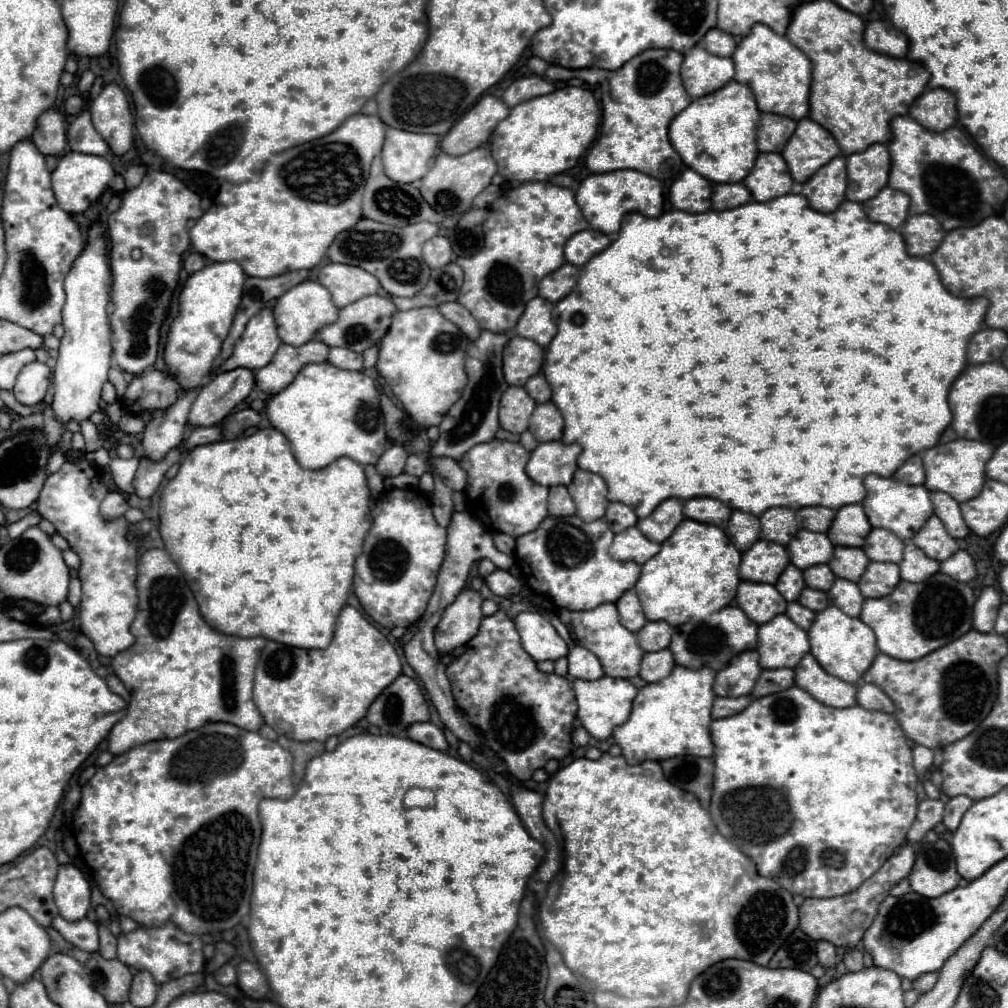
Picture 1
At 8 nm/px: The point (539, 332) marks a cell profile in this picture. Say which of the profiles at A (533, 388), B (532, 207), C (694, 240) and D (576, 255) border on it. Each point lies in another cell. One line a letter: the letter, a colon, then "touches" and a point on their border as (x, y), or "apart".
A: apart
B: touches (529, 301)
C: touches (556, 327)
D: apart

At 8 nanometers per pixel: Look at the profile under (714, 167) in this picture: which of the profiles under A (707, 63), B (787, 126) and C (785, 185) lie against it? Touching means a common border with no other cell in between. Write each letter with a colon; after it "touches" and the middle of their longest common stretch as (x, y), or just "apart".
A: touches (714, 90)
B: touches (756, 133)
C: touches (752, 168)

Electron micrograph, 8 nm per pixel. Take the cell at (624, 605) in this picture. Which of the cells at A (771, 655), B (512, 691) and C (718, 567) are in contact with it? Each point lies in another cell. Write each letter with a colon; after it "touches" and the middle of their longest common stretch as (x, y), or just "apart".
A: apart
B: apart
C: touches (640, 603)

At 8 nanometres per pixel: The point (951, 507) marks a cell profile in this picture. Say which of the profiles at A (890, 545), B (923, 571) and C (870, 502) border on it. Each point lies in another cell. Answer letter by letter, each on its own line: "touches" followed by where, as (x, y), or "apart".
A: apart
B: apart
C: touches (931, 502)

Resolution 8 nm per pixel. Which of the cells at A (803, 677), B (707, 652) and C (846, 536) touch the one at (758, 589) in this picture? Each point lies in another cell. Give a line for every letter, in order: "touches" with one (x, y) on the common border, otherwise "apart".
A: apart
B: touches (747, 616)
C: apart

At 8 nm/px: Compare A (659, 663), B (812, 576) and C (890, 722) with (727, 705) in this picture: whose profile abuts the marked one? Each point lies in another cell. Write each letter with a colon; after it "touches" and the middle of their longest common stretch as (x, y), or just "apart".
A: apart
B: apart
C: touches (733, 714)

